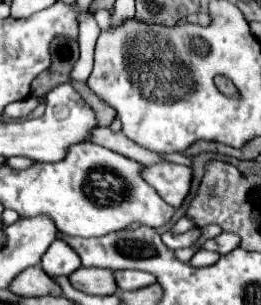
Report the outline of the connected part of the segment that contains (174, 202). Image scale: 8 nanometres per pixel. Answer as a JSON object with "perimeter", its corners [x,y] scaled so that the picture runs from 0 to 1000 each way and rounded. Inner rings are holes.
{"perimeter":[[[655,531],[563,544],[548,557],[548,584],[609,630],[609,643],[655,669],[663,682],[686,682],[724,636],[739,557],[724,544],[686,544]]]}

